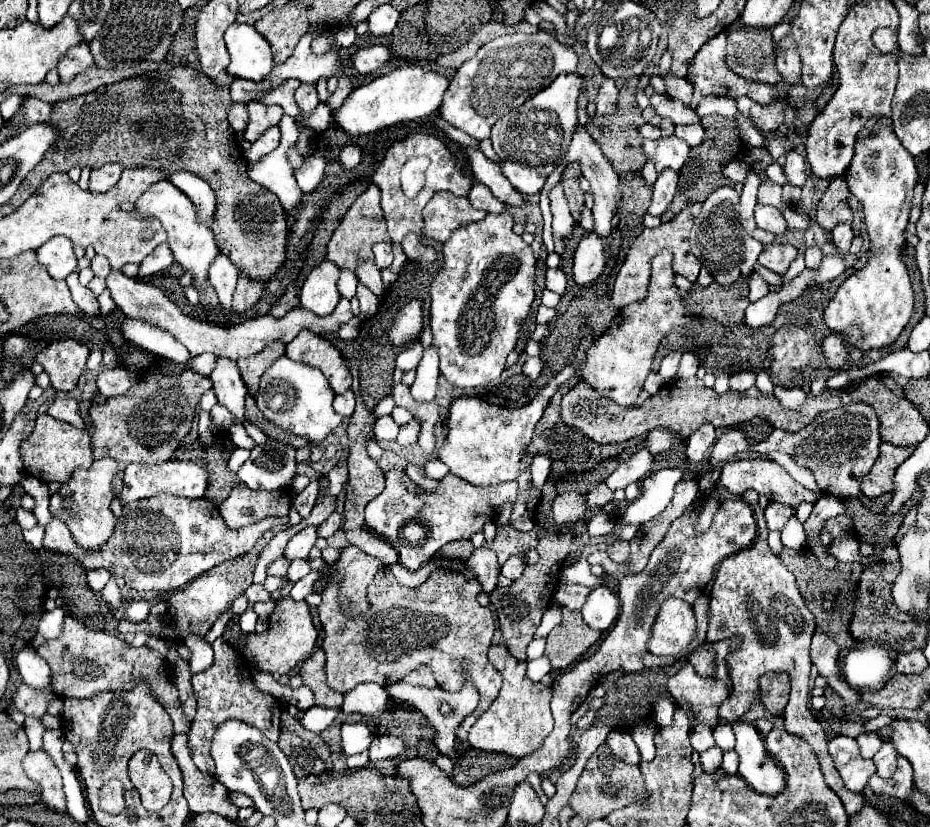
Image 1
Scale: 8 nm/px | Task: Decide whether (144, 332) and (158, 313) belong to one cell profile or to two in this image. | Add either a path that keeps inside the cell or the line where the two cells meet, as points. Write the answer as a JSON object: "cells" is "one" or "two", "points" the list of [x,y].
{"cells":"two","points":[[126,318],[137,318],[155,325],[156,328],[163,329],[164,332],[171,334],[175,341],[184,345],[184,348],[187,348],[193,357]]}

